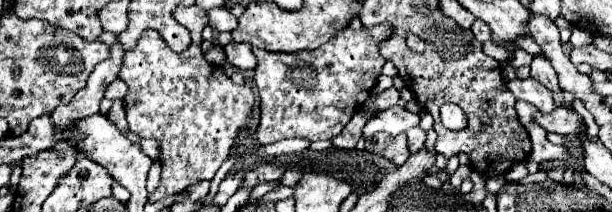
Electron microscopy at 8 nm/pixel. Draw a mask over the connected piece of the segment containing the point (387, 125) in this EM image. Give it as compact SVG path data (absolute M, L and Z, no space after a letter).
M391 107L375 117L371 117L367 121L367 125L363 127L363 135L371 137L377 131L385 131L389 135L399 135L405 133L409 127L417 127L419 125L419 115L411 113L403 107Z

